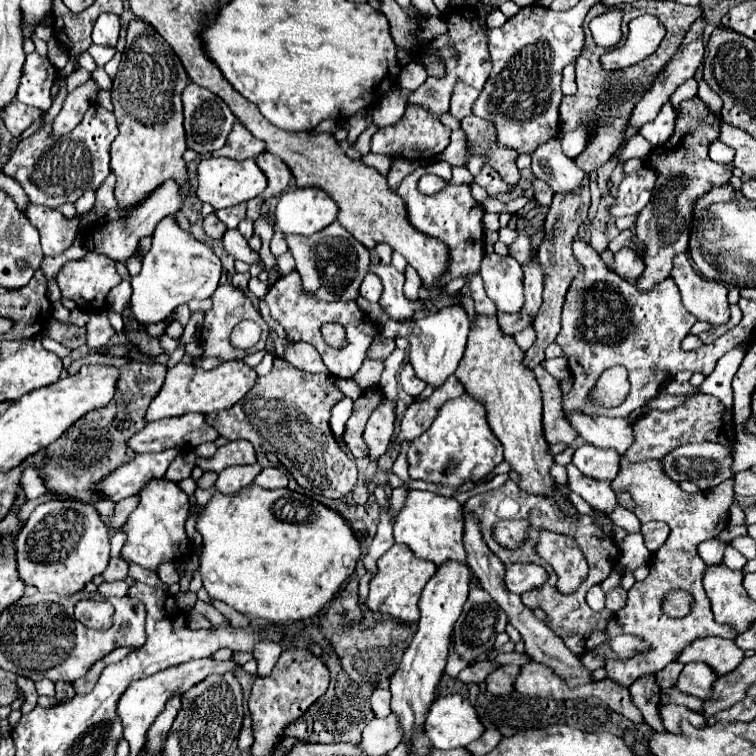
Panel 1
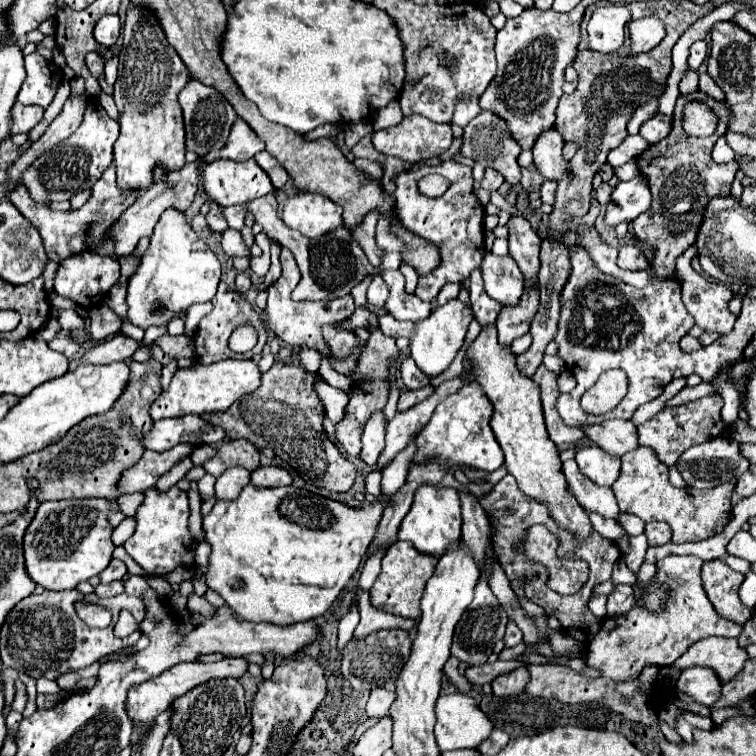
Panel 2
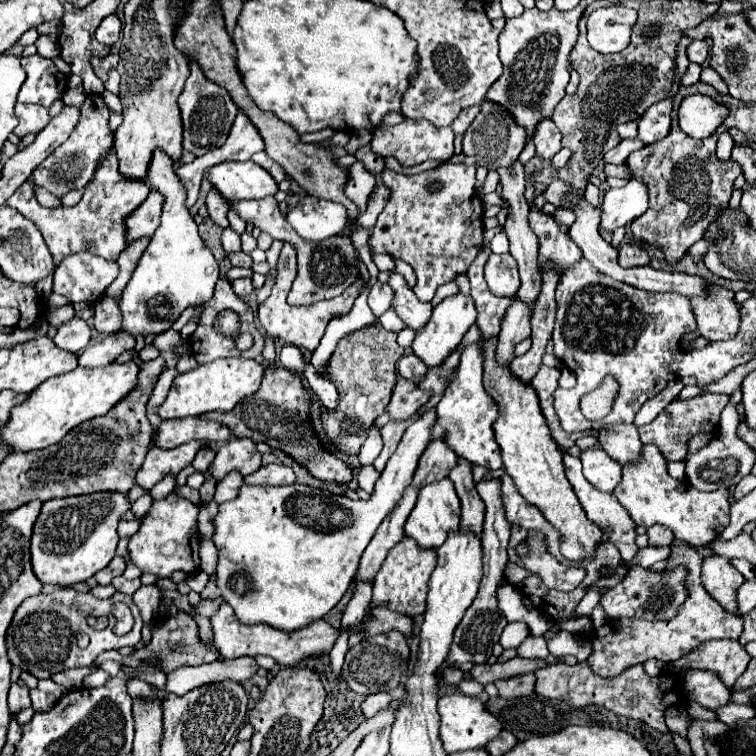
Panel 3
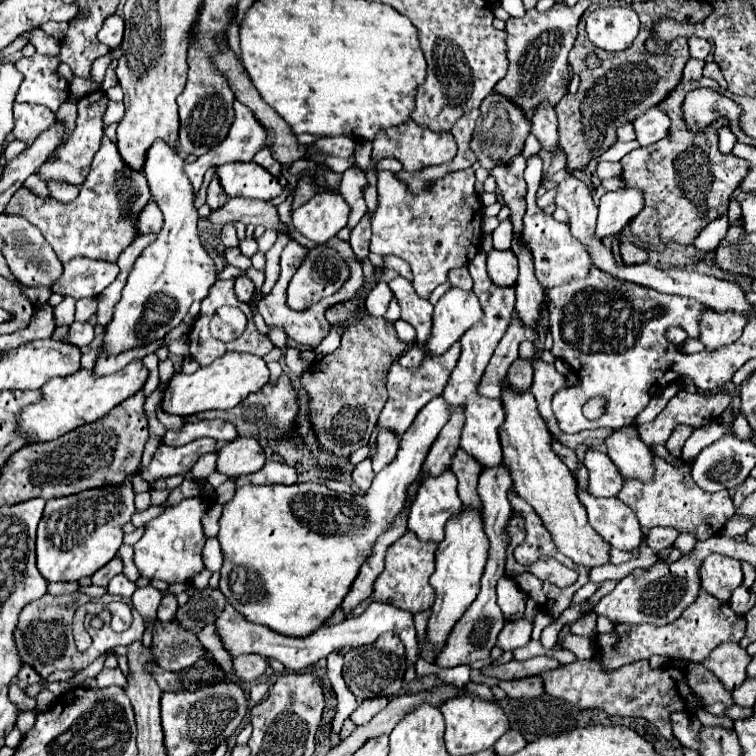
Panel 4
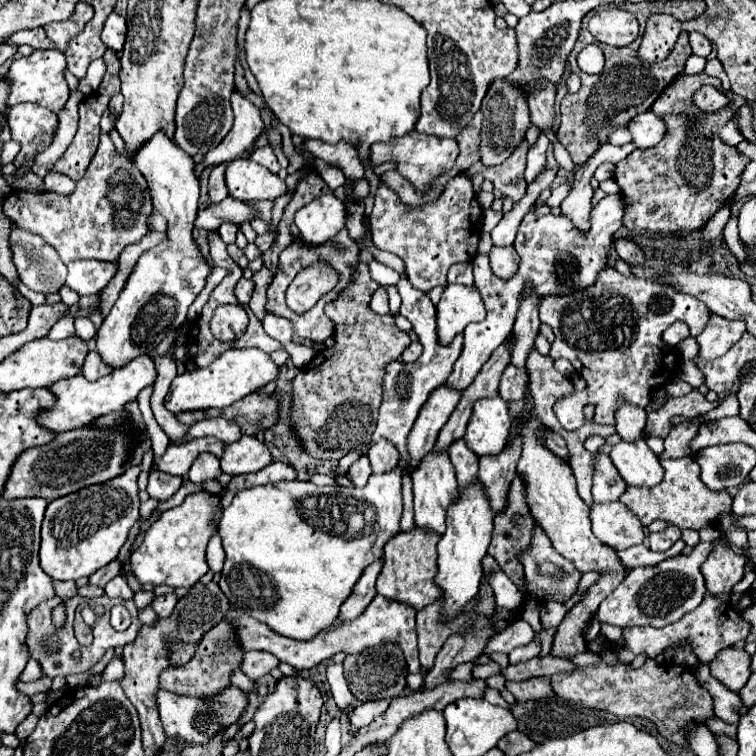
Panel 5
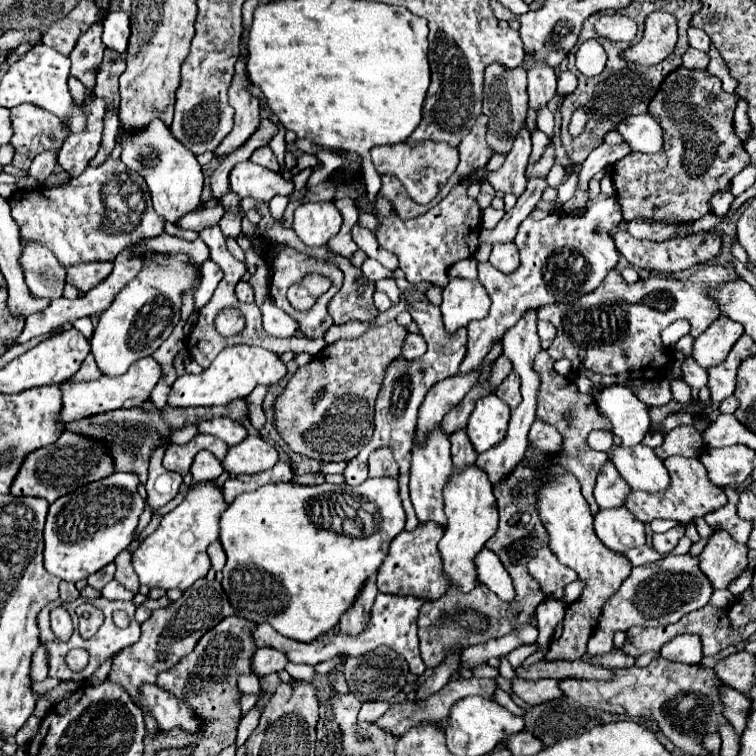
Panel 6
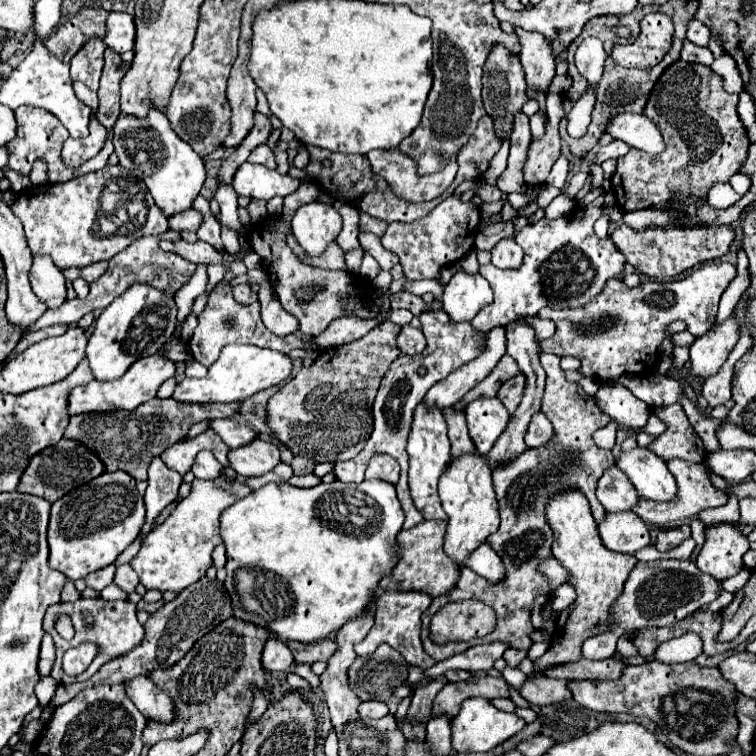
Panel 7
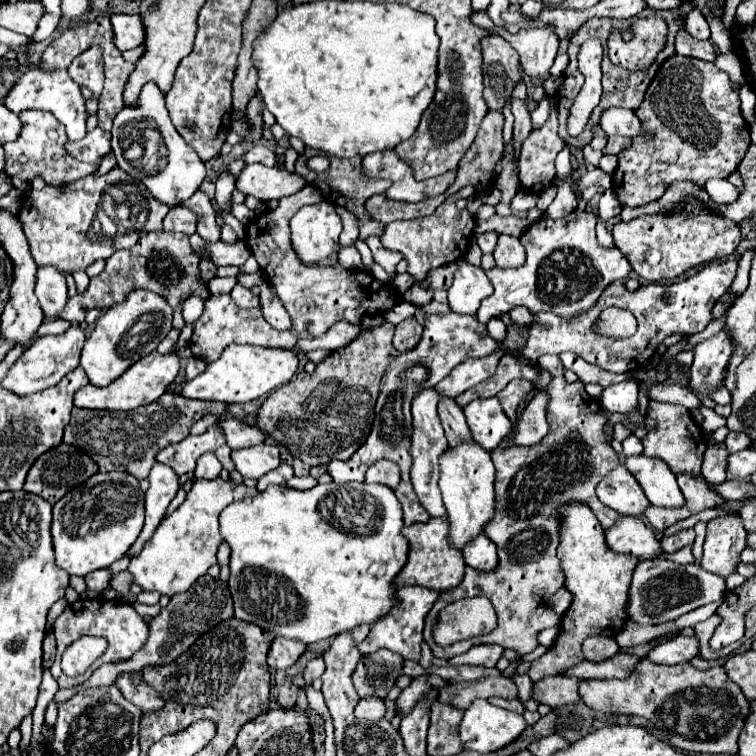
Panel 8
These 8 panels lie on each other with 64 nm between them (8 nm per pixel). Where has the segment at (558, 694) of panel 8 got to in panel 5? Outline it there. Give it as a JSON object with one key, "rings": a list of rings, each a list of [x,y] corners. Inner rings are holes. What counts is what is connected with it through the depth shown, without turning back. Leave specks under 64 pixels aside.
{"rings":[[[530,678],[524,682],[506,682],[506,688],[518,698],[518,702],[528,702],[528,700],[542,700],[548,696],[554,696],[550,678]]]}

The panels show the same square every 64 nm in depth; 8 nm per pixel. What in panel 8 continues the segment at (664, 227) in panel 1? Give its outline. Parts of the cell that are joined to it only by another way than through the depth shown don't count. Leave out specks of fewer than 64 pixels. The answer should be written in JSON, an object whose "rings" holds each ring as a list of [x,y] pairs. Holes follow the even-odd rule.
{"rings":[[[680,54],[670,56],[656,72],[656,78],[648,86],[644,102],[636,110],[636,116],[640,122],[644,122],[646,134],[618,154],[618,168],[612,174],[612,188],[618,194],[620,204],[644,206],[652,200],[658,200],[668,184],[676,180],[694,180],[704,186],[708,178],[728,178],[742,162],[750,144],[748,124],[740,112],[738,92],[740,86],[732,84],[732,80],[728,80],[728,76],[724,76],[724,72],[720,72],[714,62],[686,58]]]}

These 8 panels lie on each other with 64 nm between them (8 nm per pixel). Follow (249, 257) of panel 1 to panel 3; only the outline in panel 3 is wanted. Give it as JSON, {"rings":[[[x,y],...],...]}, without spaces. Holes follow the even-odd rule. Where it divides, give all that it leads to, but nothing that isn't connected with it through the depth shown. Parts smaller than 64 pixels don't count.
{"rings":[[[228,226],[222,232],[222,246],[226,252],[238,252],[240,250],[240,236]]]}

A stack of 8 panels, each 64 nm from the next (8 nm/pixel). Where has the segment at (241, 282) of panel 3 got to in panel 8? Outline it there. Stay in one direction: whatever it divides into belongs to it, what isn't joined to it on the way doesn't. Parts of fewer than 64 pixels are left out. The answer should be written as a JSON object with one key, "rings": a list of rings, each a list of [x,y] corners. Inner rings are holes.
{"rings":[[[236,284],[234,288],[232,288],[232,300],[240,306],[240,308],[258,308],[260,306],[260,300],[258,300],[258,296],[254,296],[248,288],[244,288],[244,286],[240,286],[240,284]]]}

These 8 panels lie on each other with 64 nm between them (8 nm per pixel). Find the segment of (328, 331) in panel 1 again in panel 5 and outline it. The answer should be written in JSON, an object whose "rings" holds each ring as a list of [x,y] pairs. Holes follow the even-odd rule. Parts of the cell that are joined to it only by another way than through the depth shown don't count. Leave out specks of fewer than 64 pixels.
{"rings":[[[356,264],[352,272],[352,284],[348,284],[348,288],[344,288],[344,292],[340,292],[340,296],[326,306],[326,316],[336,324],[334,346],[320,350],[314,356],[314,360],[308,366],[300,368],[300,372],[292,380],[292,390],[294,390],[294,398],[290,406],[292,432],[300,444],[300,450],[310,454],[312,458],[340,460],[344,454],[356,448],[362,448],[370,442],[374,426],[376,426],[376,418],[378,418],[384,368],[386,364],[398,360],[402,352],[408,348],[408,344],[412,342],[408,332],[400,330],[394,324],[394,318],[390,314],[380,316],[370,308],[370,298],[378,288],[380,284],[370,278],[368,266]]]}

